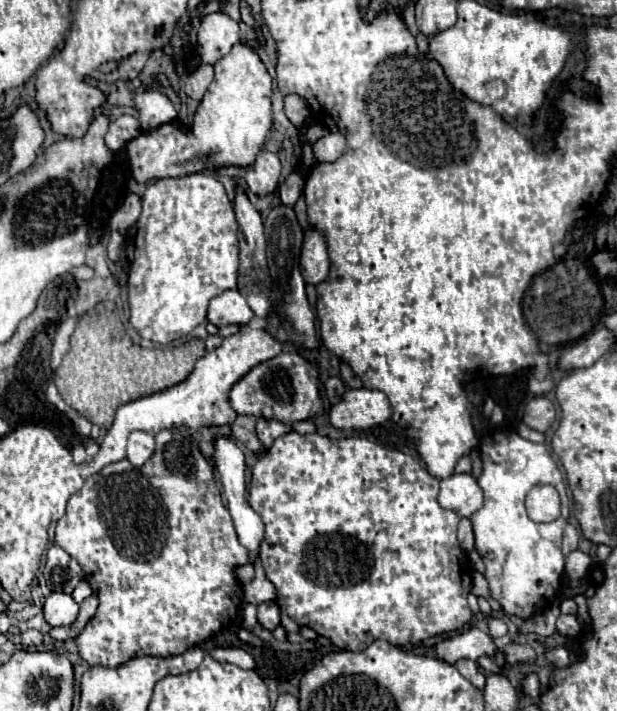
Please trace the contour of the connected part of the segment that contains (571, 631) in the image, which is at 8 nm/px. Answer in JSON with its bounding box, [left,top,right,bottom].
[556,616,582,638]

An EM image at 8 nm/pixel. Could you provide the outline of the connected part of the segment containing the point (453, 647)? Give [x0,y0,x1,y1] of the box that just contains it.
[436,626,498,664]

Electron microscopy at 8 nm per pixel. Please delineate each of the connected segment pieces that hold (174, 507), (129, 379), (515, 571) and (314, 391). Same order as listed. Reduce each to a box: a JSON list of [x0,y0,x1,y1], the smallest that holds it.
[[56,430,248,668],[54,304,206,430],[470,430,568,618],[228,352,318,424]]

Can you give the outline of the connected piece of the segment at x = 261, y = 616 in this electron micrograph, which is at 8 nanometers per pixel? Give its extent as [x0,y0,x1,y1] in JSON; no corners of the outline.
[258,602,280,630]

